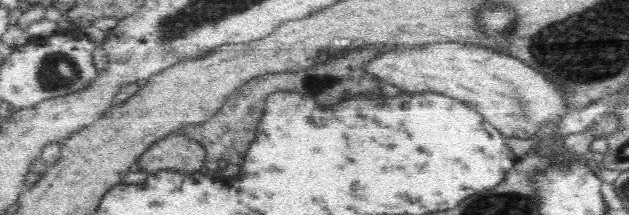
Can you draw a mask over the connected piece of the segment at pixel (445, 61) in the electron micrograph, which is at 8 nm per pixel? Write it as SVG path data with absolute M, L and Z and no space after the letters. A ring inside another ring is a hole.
M470 43L426 44L425 48L422 49L418 49L417 46L384 45L382 53L370 59L364 65L364 69L373 76L380 78L381 81L386 81L387 84L408 93L442 93L462 101L474 108L486 119L486 122L494 125L503 136L530 139L548 123L557 126L562 115L569 112L566 108L564 92L554 83L550 83L548 77L542 77L538 71L534 71L532 67L528 67L518 58L506 56L500 52Z

